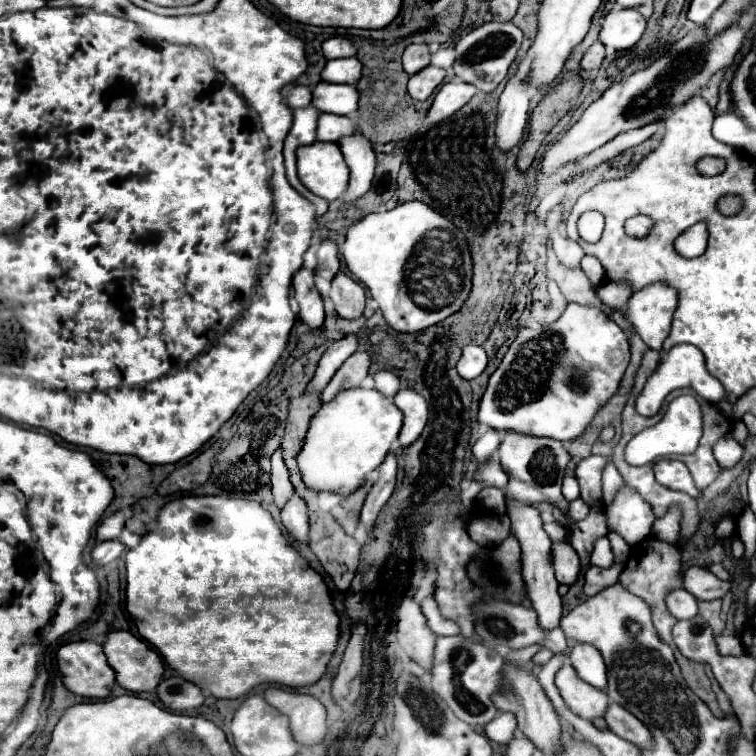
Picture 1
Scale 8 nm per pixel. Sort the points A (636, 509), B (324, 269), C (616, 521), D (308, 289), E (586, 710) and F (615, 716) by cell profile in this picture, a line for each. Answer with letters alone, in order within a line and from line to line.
A C
B
D
E
F

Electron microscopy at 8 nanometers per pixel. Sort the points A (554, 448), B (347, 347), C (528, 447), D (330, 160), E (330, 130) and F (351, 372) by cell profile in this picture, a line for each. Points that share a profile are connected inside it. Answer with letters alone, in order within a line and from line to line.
A C
B
D
E
F

